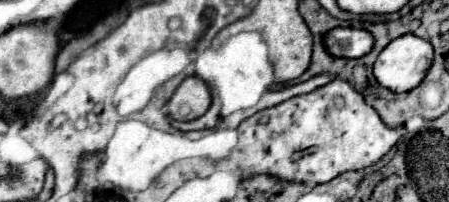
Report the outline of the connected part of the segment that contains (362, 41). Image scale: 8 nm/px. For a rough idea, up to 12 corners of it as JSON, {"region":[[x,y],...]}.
{"region":[[331,29],[325,49],[333,57],[359,59],[371,51],[369,31]]}

